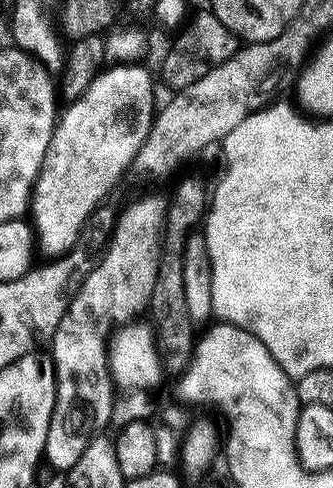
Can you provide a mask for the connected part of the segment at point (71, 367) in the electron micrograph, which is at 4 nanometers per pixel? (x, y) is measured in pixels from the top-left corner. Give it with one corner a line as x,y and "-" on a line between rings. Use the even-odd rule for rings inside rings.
162,196
146,197
134,205
128,206
124,214
110,229
108,244
100,258
86,275
86,279
72,296
68,304
68,313
62,315
62,323
54,331
50,342
50,356
56,368
56,402
50,415
50,427
46,431
43,460
49,461
56,469
70,470
82,457
91,441
103,434
112,421
112,402
114,400
114,382
112,368
108,365
110,338
114,330
135,322
141,312
147,310
150,295
154,291
154,279
158,279
160,262
160,243
164,232
164,216
168,202

